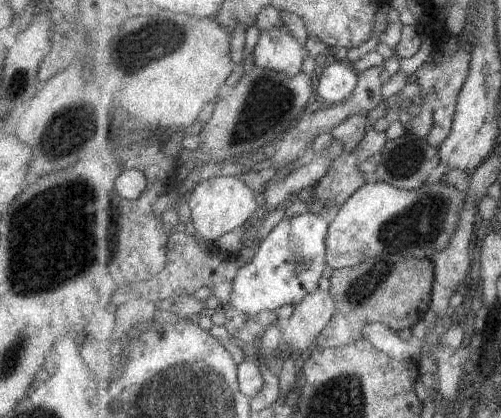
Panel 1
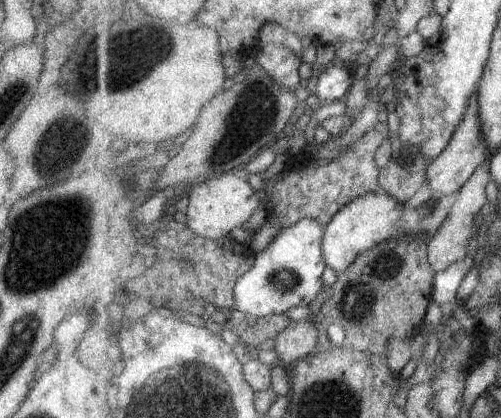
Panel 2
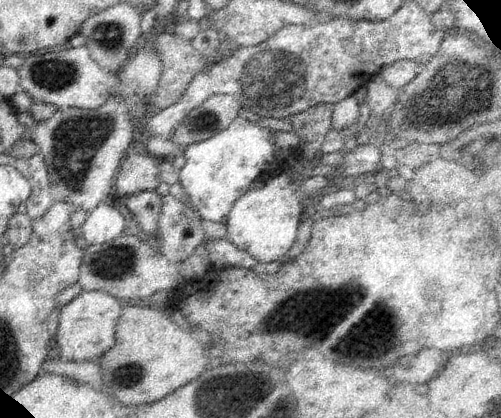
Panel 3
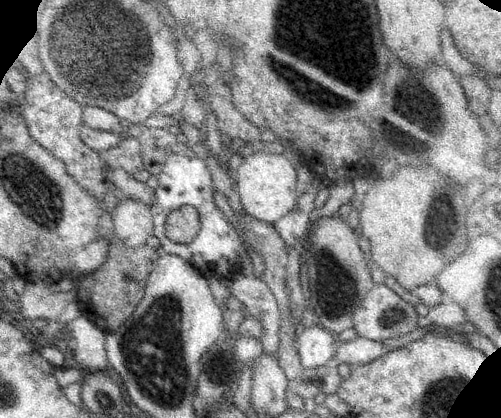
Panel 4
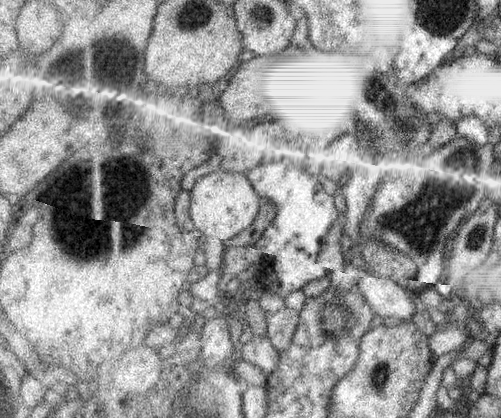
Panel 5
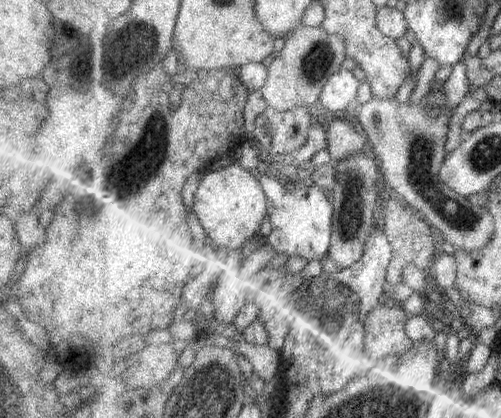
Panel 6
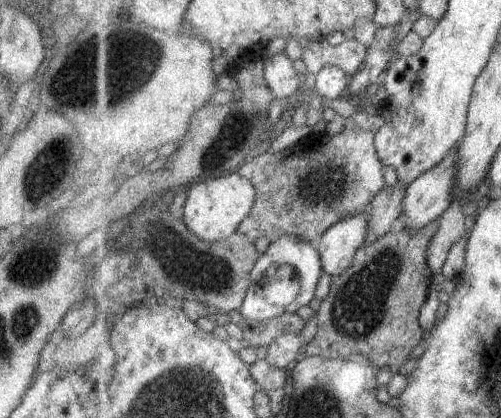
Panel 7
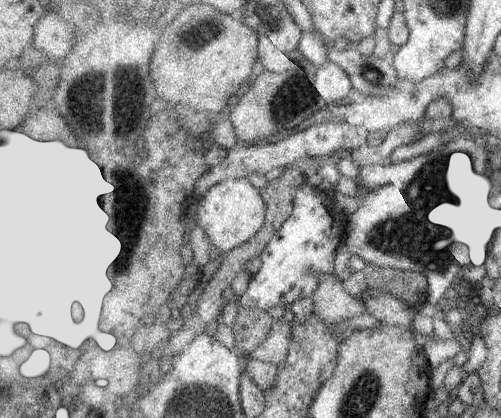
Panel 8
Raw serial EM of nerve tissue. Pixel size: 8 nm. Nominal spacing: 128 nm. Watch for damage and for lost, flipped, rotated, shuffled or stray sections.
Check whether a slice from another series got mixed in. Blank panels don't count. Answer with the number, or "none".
none

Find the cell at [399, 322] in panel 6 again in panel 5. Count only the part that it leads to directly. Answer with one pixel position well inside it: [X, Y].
[382, 391]

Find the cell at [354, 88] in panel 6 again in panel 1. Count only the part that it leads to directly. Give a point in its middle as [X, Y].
[337, 82]

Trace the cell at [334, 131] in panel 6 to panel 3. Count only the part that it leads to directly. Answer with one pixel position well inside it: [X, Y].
[135, 172]

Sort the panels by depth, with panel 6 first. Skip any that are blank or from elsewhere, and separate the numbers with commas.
6, 3, 5, 8, 4, 1, 2, 7

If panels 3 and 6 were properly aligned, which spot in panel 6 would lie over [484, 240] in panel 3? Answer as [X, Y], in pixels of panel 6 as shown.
[69, 355]

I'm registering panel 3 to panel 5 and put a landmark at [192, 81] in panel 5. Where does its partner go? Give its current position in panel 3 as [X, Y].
[192, 329]

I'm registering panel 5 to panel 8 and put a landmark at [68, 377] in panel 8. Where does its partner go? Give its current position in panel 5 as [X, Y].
[75, 371]

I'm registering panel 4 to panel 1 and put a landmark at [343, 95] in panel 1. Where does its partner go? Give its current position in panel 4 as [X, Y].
[304, 346]

